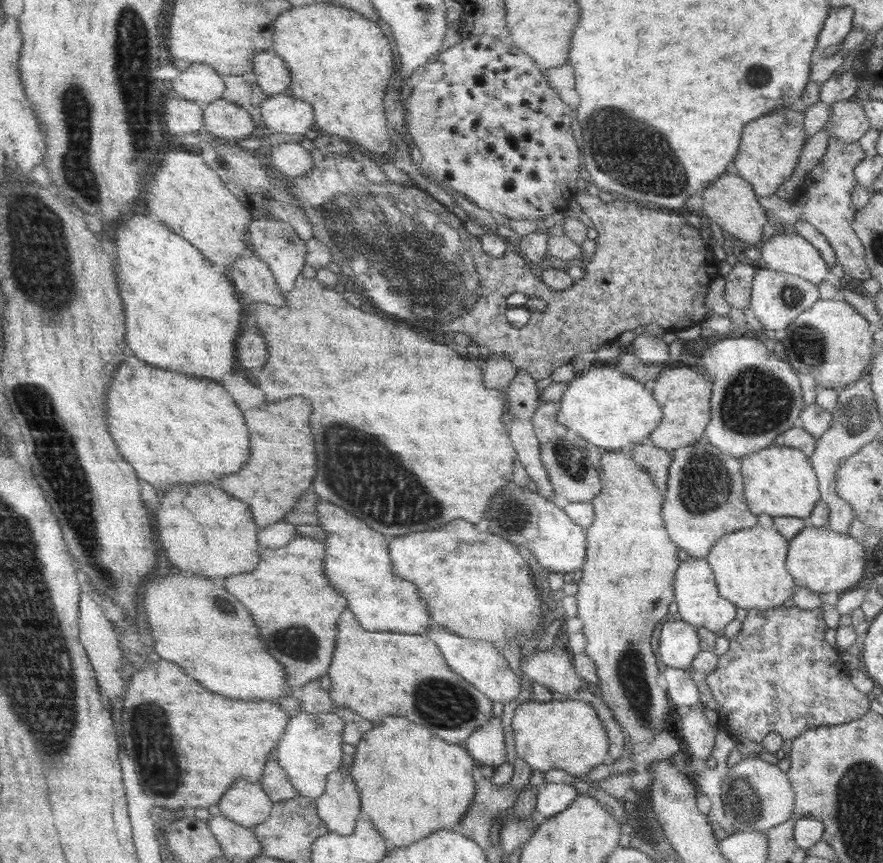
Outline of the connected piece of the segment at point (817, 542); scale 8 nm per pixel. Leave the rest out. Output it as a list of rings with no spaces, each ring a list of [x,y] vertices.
[[[808,525],[789,540],[785,564],[797,586],[804,586],[820,594],[842,594],[855,589],[858,581],[863,578],[866,556],[865,548],[849,533],[840,534],[830,528]]]

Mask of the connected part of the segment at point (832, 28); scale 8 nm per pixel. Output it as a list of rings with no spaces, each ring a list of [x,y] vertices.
[[[830,8],[823,21],[823,27],[817,38],[817,51],[836,46],[844,42],[844,38],[853,30],[853,14],[851,8]]]

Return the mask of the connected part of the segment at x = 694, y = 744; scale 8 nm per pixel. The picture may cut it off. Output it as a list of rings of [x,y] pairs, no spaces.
[[[702,704],[681,710],[681,734],[689,746],[689,752],[696,759],[707,760],[714,748],[716,729],[702,712]]]

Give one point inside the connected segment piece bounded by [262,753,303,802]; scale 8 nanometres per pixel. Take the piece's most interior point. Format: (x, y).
(278, 783)

